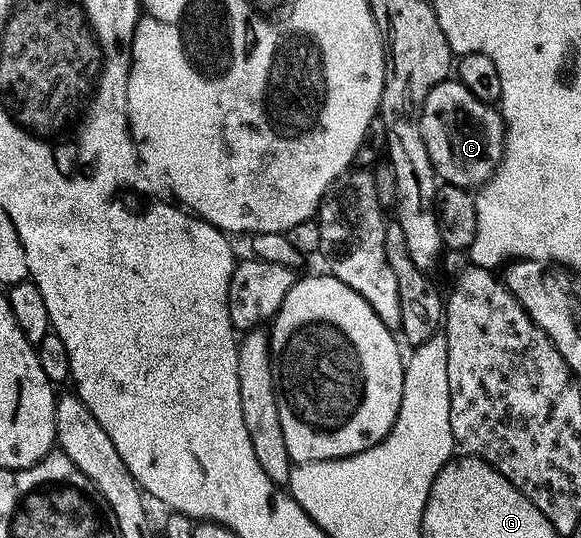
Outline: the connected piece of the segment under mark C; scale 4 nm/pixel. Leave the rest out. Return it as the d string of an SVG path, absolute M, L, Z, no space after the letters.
M460 80L443 81L431 92L429 99L425 99L423 130L425 147L429 147L429 159L433 159L433 167L439 175L440 182L468 191L479 191L488 181L495 178L495 173L503 161L503 152L507 150L507 125L503 121L502 112L494 104L477 99Z

